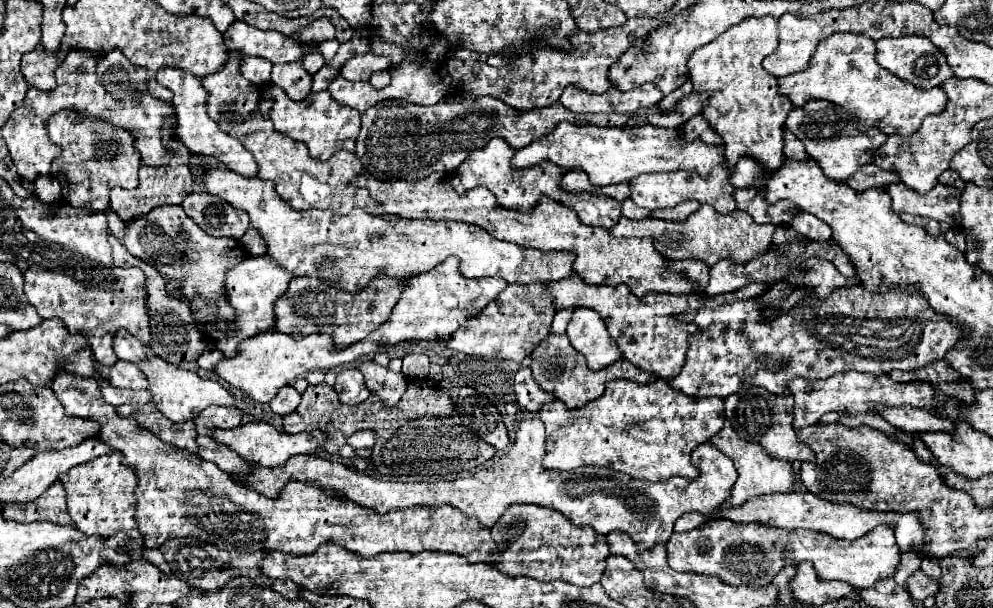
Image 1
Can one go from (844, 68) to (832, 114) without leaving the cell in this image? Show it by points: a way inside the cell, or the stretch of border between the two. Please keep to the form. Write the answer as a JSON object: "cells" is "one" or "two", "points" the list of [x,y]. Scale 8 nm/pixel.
{"cells":"two","points":[[807,103],[812,99],[831,101],[836,103],[836,105],[841,105],[851,110],[860,120]]}

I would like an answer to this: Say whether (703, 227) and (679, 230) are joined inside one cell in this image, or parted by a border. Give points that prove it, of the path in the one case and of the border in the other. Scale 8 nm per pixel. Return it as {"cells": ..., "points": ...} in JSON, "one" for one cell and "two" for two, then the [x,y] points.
{"cells":"one","points":[[691,225]]}

